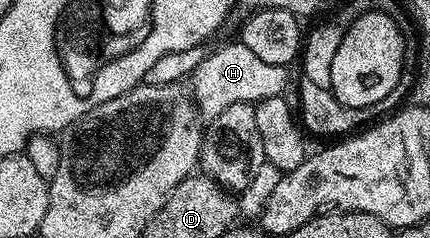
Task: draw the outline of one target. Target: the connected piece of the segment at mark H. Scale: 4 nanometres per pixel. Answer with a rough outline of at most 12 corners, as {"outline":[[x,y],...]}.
{"outline":[[240,42],[194,70],[202,121],[286,90],[286,66]]}

